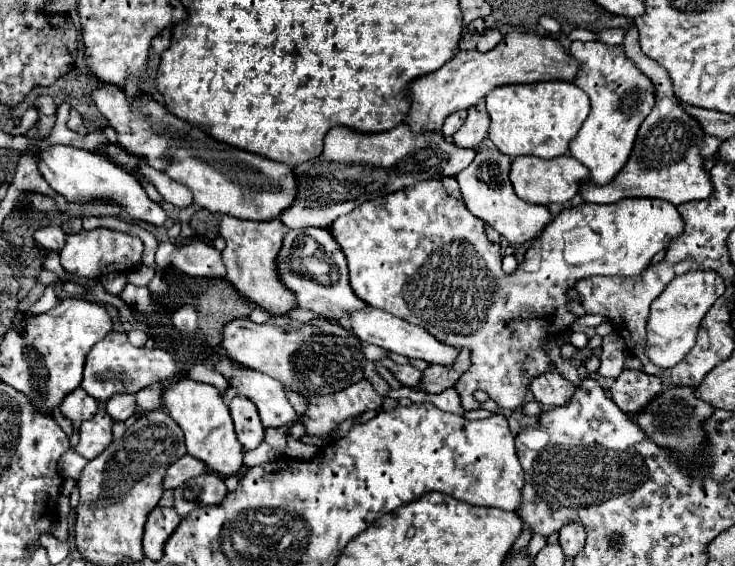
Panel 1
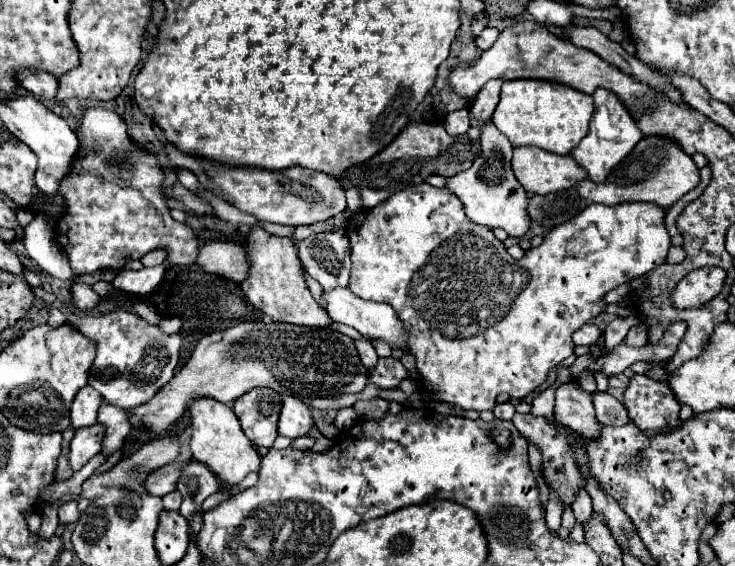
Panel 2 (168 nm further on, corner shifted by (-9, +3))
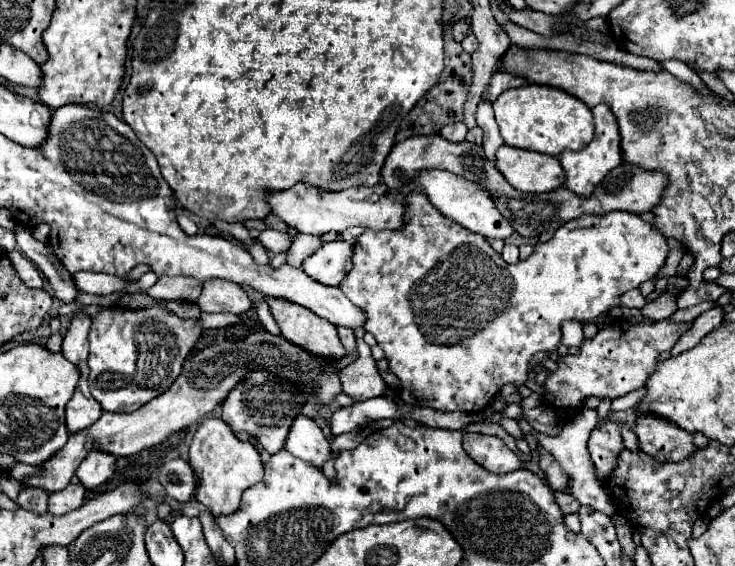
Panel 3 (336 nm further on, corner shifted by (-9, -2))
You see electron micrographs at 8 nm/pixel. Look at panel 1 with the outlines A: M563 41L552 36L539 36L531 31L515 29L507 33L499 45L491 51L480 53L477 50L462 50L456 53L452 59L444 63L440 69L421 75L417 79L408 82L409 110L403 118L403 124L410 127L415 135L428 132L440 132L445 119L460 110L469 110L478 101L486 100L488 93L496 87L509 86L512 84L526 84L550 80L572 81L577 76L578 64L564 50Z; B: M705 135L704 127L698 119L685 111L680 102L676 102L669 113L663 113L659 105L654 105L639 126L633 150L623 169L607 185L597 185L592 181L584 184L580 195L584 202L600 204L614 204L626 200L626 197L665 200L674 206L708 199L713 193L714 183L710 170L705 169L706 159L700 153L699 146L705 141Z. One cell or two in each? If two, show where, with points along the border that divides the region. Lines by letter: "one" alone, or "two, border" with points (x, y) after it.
A: one
B: one

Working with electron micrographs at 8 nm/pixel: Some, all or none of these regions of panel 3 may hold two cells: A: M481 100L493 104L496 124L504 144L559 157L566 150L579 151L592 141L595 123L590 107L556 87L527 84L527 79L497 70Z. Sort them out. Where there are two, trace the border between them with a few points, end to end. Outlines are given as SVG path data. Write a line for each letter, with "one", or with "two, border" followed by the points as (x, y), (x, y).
A: two, border (526, 84), (508, 88), (493, 104)

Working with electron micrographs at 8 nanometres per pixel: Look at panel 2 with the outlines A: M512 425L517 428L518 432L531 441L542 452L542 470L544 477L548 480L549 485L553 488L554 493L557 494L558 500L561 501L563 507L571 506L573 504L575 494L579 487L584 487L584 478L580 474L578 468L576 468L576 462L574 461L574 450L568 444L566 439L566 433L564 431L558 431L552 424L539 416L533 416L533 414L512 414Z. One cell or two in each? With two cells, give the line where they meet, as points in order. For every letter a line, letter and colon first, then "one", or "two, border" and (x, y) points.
A: one

